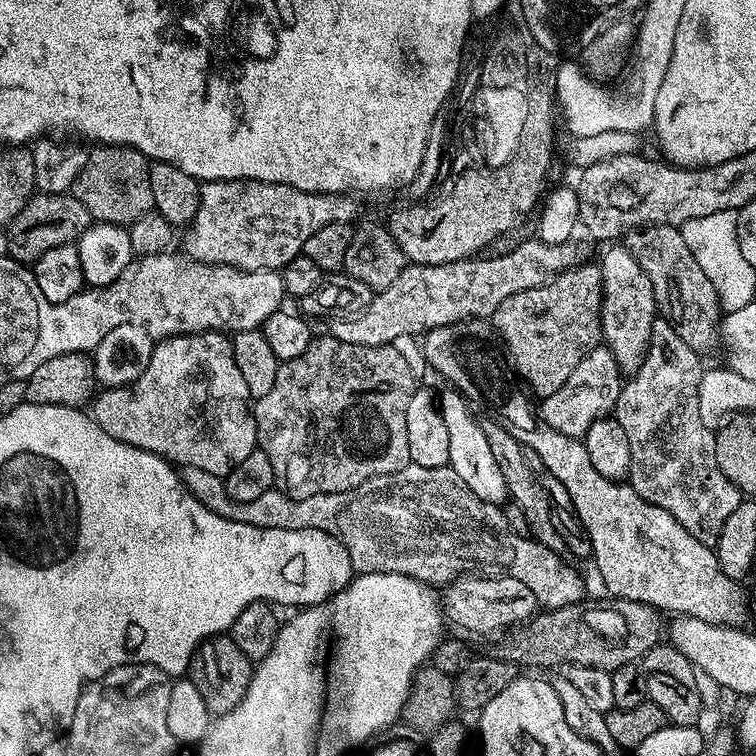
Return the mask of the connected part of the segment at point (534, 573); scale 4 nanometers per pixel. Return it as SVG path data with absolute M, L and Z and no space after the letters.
M409 462L405 468L398 470L394 474L375 476L366 482L362 482L356 488L351 488L338 494L314 494L314 498L295 500L284 492L273 490L266 494L261 494L259 498L254 498L254 502L250 502L249 504L246 502L234 502L234 498L230 498L230 494L226 494L226 486L224 485L223 479L214 474L209 474L206 470L198 470L198 466L186 466L182 469L182 475L184 477L184 484L190 490L190 494L194 494L194 498L198 498L198 502L202 502L202 506L214 510L214 514L222 514L222 518L230 518L234 522L246 522L259 528L273 528L274 530L302 530L303 528L313 528L314 530L322 530L326 534L338 538L338 542L342 542L342 546L346 546L346 550L350 554L352 567L357 573L406 574L410 578L421 580L423 584L431 584L433 586L439 586L439 584L441 584L441 586L447 586L451 584L457 576L463 576L465 574L509 576L510 578L518 578L518 582L526 582L526 586L530 586L530 590L534 594L537 605L544 610L578 604L581 600L585 599L586 596L583 578L580 577L578 573L571 572L571 570L560 561L561 557L557 555L557 553L549 551L548 548L541 544L537 544L535 540L529 538L527 535L520 536L515 533L506 522L503 509L490 502L482 502L482 498L478 498L478 494L474 494L474 490L470 490L466 486L466 482L462 482L462 478L458 478L458 474L454 474L454 470L450 467L430 468Z

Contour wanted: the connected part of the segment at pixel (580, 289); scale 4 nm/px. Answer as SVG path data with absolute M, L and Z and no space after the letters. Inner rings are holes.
M584 262L575 268L567 268L566 271L559 272L553 280L549 280L546 284L539 284L537 288L522 290L518 294L510 294L510 298L506 298L506 302L502 302L502 306L498 306L498 310L490 318L496 331L500 333L503 347L506 349L507 355L510 357L519 379L521 381L528 380L529 386L527 385L527 387L531 389L533 393L536 391L538 394L537 397L543 398L554 394L554 390L562 390L562 386L566 386L566 378L570 378L570 374L574 374L578 362L582 362L582 358L586 358L586 354L590 354L590 350L601 347L600 307L602 306L602 274L600 273L599 263L588 263L589 262Z

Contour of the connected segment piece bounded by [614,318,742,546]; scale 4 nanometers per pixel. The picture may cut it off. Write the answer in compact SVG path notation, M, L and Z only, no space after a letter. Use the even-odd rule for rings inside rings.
M662 318L656 319L650 330L650 347L642 366L631 373L623 381L618 402L614 409L614 418L618 426L622 426L626 439L630 442L630 470L627 483L646 502L662 506L698 542L709 546L715 545L722 534L722 526L726 526L726 518L740 504L742 493L722 474L716 457L716 437L713 429L702 426L702 418L698 418L698 382L705 372L705 365L700 365L701 353L696 352L678 334L674 334L674 326Z

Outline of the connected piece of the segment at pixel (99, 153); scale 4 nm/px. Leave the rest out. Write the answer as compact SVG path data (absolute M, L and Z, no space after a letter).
M97 145L88 152L86 165L75 179L72 194L91 212L93 221L131 226L144 212L155 209L149 163L148 158L134 148Z

